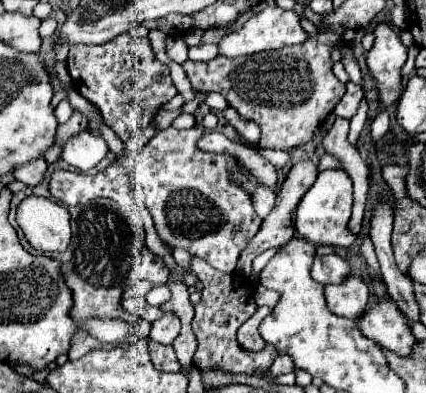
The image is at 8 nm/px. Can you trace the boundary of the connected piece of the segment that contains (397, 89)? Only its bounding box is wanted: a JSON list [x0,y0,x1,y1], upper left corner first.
[368,23,406,107]

